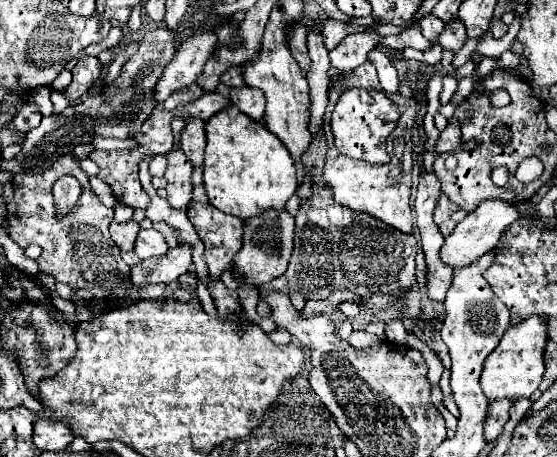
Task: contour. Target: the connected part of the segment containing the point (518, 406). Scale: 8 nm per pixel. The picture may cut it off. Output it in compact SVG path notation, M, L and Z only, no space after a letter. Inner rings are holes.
M525 398L525 400L515 400L513 402L513 408L511 408L511 418L509 418L509 422L513 422L513 424L519 424L519 420L525 416L525 412L531 408L531 400L529 398Z

